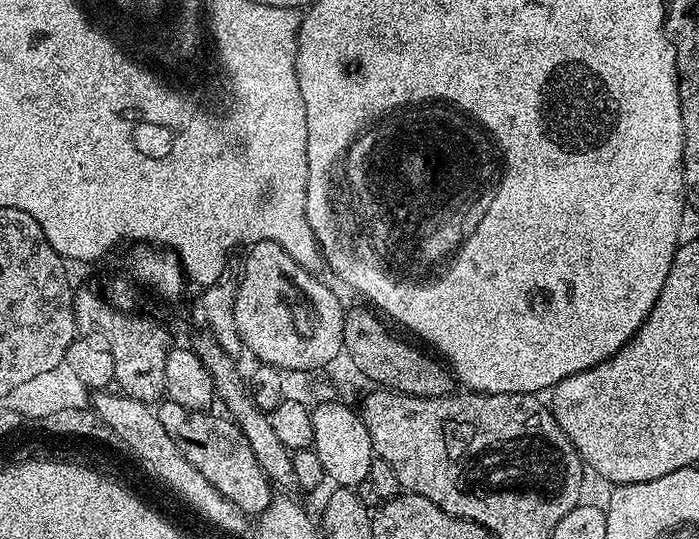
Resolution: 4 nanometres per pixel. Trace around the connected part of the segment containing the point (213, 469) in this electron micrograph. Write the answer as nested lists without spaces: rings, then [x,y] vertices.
[[[165,399],[155,413],[158,422],[166,426],[166,434],[174,438],[174,446],[186,454],[186,462],[190,462],[190,466],[194,466],[219,494],[234,502],[238,510],[259,514],[270,506],[274,485],[262,466],[258,466],[258,458],[254,458],[254,450],[250,450],[250,442],[246,442],[242,430],[227,415],[211,416],[213,413],[208,410],[195,412],[169,399]]]

